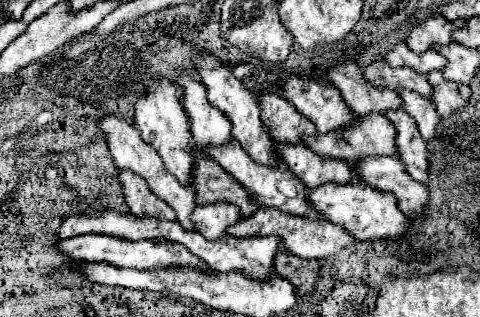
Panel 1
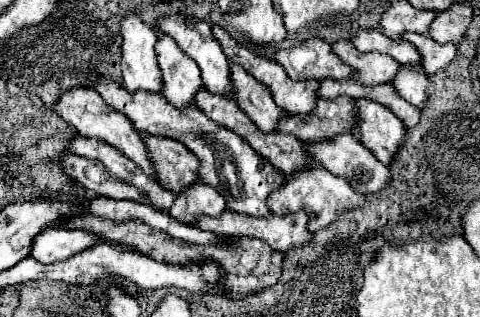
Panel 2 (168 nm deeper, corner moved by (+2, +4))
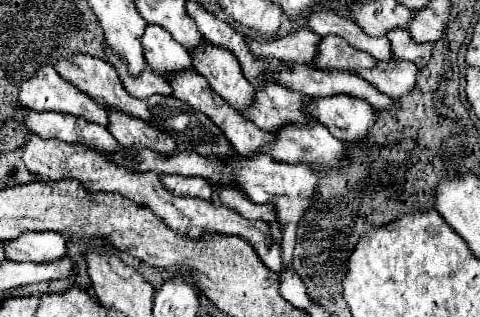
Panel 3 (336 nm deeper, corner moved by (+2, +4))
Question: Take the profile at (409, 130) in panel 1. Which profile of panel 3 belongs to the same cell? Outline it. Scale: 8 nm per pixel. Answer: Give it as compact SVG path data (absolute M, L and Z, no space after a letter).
M332 95L312 99L308 115L318 119L340 141L364 141L374 127L376 109L350 95Z

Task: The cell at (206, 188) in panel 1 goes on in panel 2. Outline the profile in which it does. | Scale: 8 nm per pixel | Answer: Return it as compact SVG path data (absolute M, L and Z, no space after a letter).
M144 135L142 143L146 143L146 149L150 151L150 161L154 163L156 179L162 183L162 187L170 189L172 193L180 193L188 185L200 181L200 161L180 141Z

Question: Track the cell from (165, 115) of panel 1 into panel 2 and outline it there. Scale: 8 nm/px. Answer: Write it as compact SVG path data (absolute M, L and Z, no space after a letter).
M126 13L120 23L122 33L122 79L128 91L162 91L162 73L156 63L156 33L138 15Z

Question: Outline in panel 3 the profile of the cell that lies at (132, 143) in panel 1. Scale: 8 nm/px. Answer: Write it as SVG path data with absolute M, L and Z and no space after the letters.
M52 65L40 67L34 77L26 80L26 83L22 83L22 87L20 87L20 101L26 107L30 107L32 111L66 113L66 115L88 119L90 123L100 123L102 127L108 127L108 123L110 123L108 121L108 109L104 105L100 105L98 101L94 101L92 97L88 97L86 93L78 91L78 87L74 87L66 79L62 79Z

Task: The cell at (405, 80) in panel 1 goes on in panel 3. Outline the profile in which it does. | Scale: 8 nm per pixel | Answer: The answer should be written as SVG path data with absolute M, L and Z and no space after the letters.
M326 35L318 45L318 55L316 55L318 69L354 73L360 69L370 69L376 63L378 61L372 55L350 47L342 37L336 37L336 35Z

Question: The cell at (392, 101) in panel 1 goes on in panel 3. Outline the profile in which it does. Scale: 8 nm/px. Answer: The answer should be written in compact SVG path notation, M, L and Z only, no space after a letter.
M304 27L298 33L292 33L288 37L274 39L274 41L254 41L254 39L246 39L246 41L248 41L250 51L258 59L276 57L282 61L314 67L314 59L316 59L318 43L322 41L322 35L314 33L312 29L308 31L308 27Z

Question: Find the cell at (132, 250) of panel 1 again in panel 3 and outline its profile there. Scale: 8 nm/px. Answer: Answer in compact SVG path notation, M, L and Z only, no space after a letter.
M28 231L6 245L6 259L50 263L66 255L66 239L56 231Z

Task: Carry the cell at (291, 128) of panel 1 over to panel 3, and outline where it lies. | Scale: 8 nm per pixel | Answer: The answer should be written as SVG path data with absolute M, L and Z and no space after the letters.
M210 43L200 45L192 53L194 69L208 79L214 91L236 111L242 111L254 103L254 87L242 75L238 59L230 55L230 51L222 47L214 47Z

